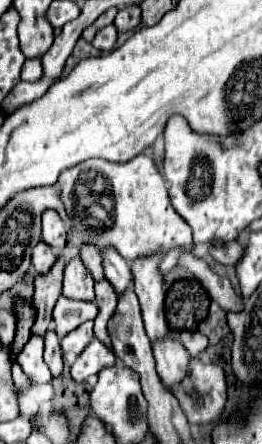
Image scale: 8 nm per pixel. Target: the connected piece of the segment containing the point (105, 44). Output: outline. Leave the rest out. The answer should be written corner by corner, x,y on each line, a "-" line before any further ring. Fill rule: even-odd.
108,25
104,29
100,29
92,41
92,45
98,49
98,51
112,51
114,45
118,41
118,29
114,25

